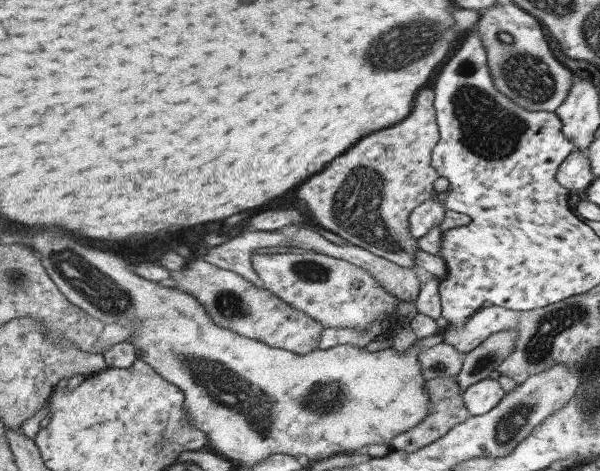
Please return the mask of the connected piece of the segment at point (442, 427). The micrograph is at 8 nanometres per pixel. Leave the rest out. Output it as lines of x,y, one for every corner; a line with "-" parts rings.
456,376
433,378
433,380
425,381
423,388
425,388
425,392
429,396
429,403
427,403
427,410
429,411
427,411
427,415
415,426
408,428
407,431
393,435
390,444
391,450
403,452
404,454
416,452
419,448
431,444
439,436
443,436
450,428
453,428
456,424
461,424
469,417
465,404
463,404
463,391
459,390

